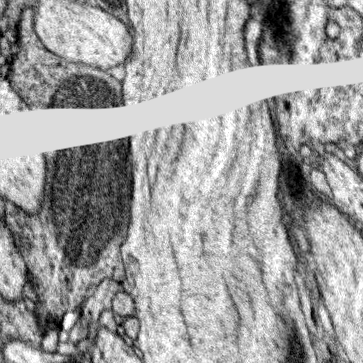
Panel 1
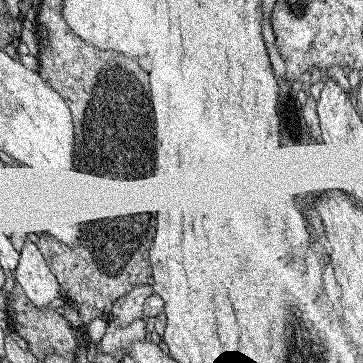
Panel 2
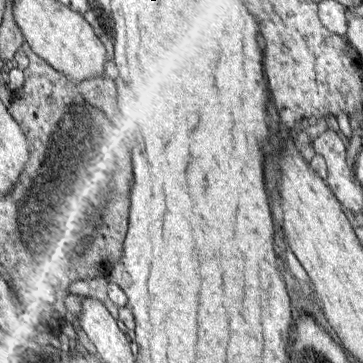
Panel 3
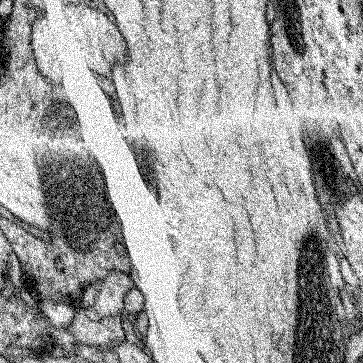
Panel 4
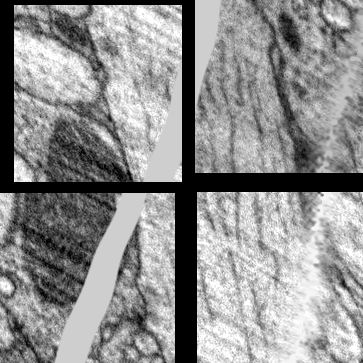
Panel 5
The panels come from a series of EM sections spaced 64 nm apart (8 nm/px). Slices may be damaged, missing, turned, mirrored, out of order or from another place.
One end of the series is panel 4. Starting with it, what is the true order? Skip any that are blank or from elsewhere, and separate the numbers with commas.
4, 2, 1, 5, 3

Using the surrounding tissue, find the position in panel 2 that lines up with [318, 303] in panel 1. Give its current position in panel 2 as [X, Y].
[324, 266]

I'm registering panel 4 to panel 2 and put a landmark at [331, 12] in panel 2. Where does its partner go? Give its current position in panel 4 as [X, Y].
[321, 52]

